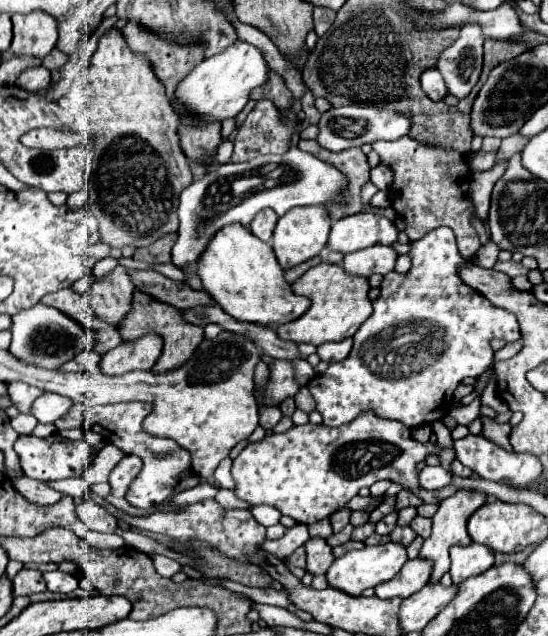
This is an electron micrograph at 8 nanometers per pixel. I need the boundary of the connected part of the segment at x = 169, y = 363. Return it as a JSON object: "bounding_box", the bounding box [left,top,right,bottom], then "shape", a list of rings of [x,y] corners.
{"bounding_box":[119,292,203,374],"shape":[[[135,292],[133,294],[133,308],[125,316],[125,320],[121,322],[119,334],[121,334],[123,342],[133,342],[135,338],[141,338],[141,336],[145,336],[149,332],[159,334],[163,338],[163,342],[165,342],[163,354],[161,354],[161,358],[157,360],[157,366],[155,366],[157,368],[155,374],[163,374],[167,370],[181,368],[191,358],[191,354],[197,350],[197,346],[203,342],[203,328],[187,324],[183,320],[183,312],[181,310],[177,310],[173,306],[165,306],[163,302],[153,302],[153,298],[149,298],[147,294]]]}

